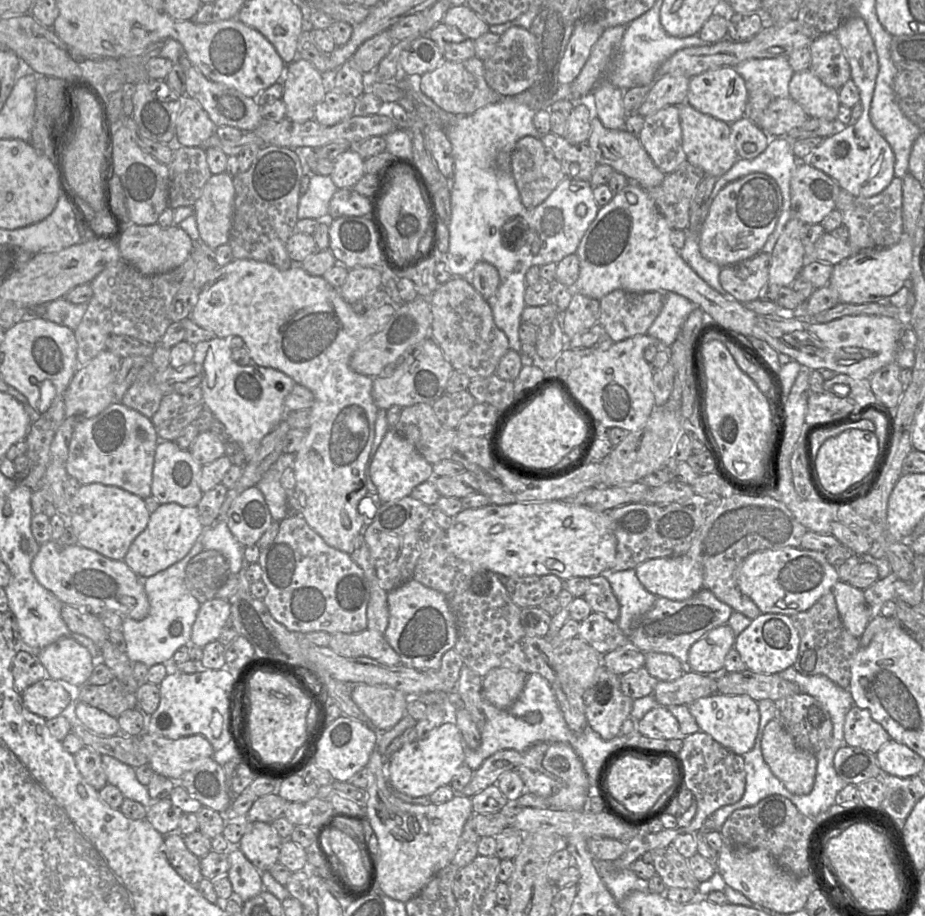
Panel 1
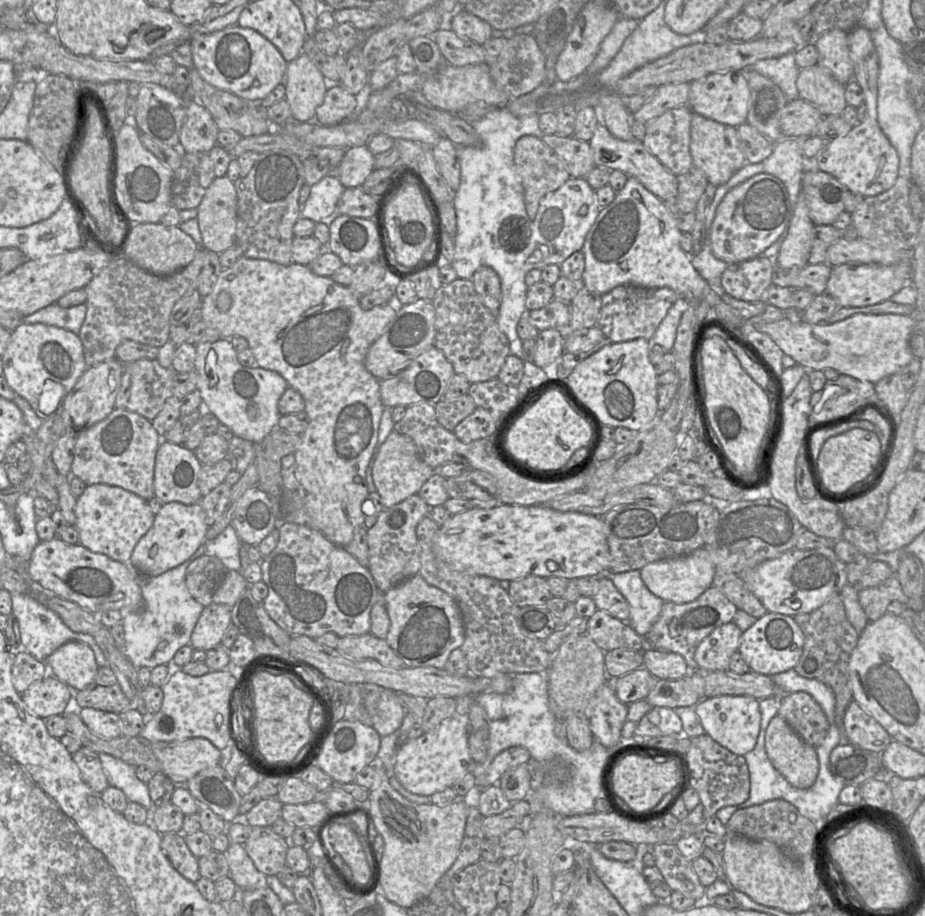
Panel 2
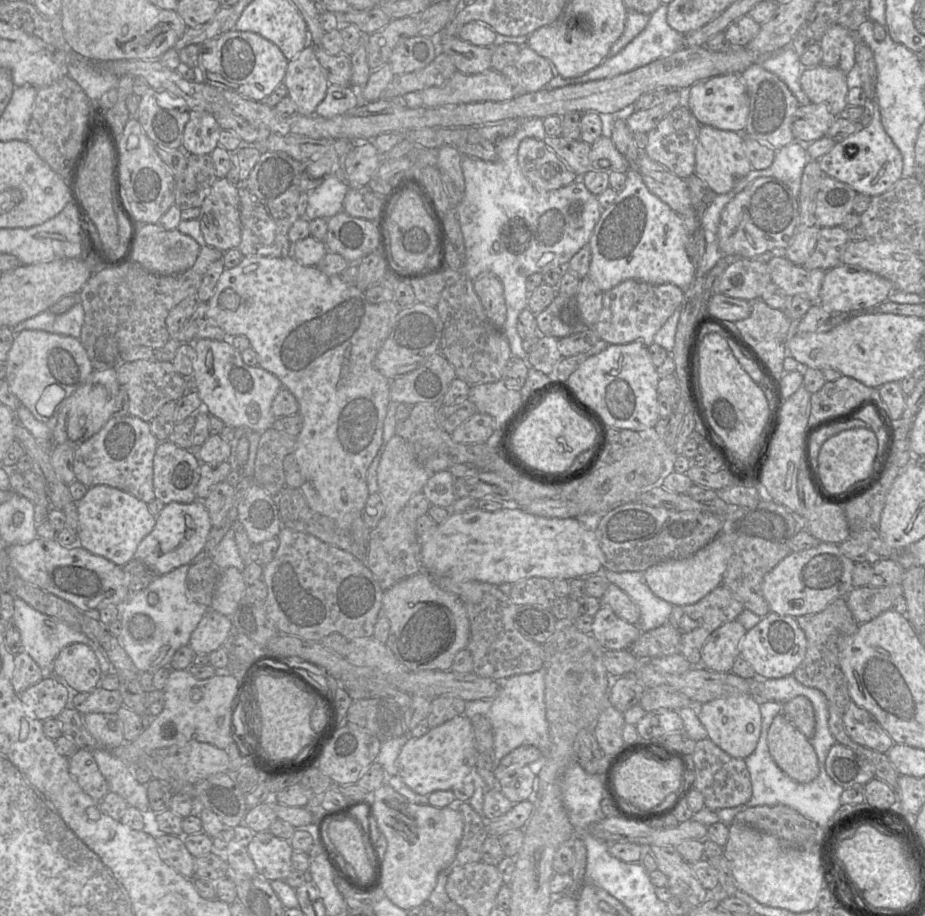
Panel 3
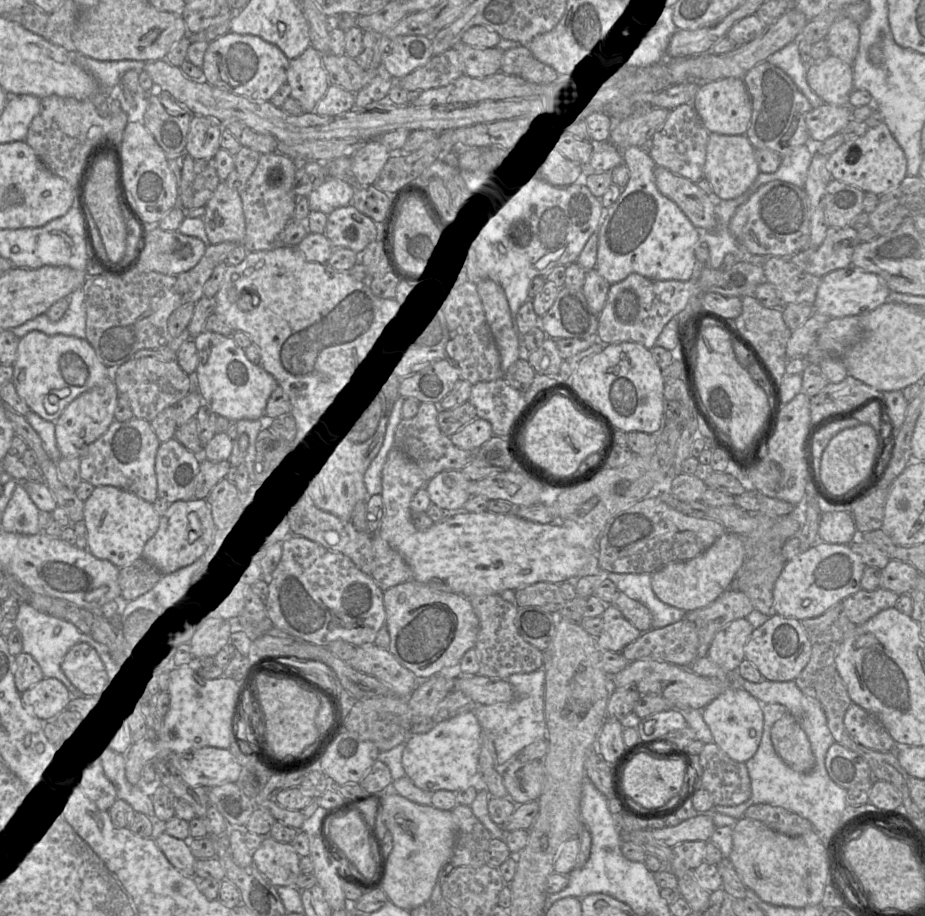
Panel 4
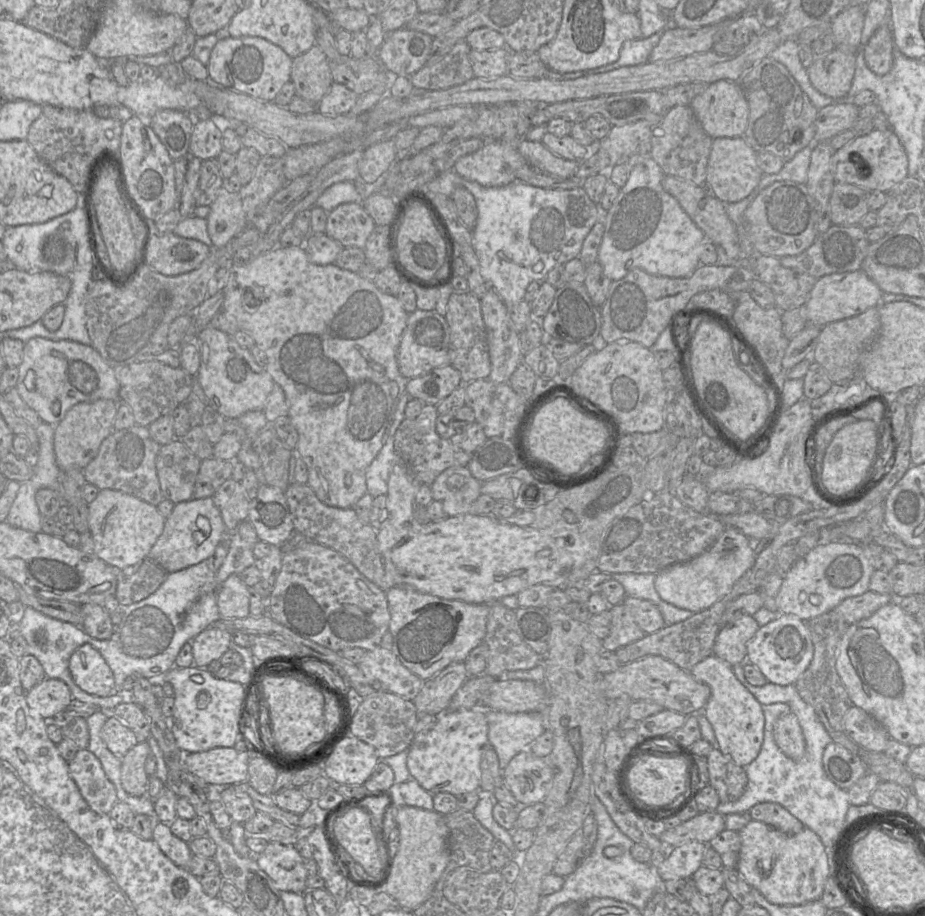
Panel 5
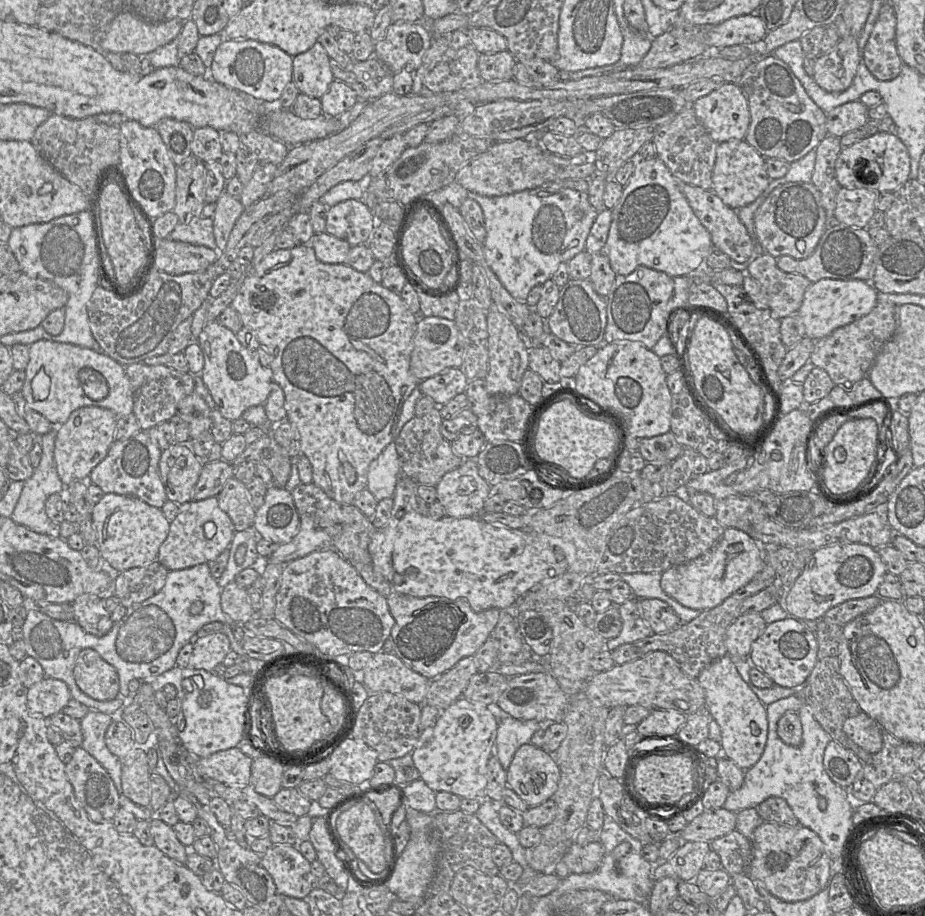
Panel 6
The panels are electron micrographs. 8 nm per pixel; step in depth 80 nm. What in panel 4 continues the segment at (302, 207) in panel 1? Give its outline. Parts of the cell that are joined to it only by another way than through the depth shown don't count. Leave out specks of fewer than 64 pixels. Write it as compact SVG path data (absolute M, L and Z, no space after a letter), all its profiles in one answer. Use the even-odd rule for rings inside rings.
M327 177L308 195L310 211L320 211L328 215L337 208L349 205L354 191L347 182L335 177Z

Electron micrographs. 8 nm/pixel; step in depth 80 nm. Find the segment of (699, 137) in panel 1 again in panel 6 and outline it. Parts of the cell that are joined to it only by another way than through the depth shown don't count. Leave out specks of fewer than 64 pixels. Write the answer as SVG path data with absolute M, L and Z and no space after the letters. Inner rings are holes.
M745 139L729 140L718 143L716 161L712 171L712 190L722 201L732 209L740 209L754 202L768 187L771 179L767 174L765 158Z

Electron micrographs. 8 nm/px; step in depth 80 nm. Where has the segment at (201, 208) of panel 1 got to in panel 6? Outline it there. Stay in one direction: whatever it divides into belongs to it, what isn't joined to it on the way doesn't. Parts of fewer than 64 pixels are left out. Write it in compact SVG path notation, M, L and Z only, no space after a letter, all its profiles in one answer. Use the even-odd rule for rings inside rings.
M225 191L215 202L216 208L213 220L213 233L217 250L225 249L230 233L237 221L243 213L243 207L239 197L233 197Z

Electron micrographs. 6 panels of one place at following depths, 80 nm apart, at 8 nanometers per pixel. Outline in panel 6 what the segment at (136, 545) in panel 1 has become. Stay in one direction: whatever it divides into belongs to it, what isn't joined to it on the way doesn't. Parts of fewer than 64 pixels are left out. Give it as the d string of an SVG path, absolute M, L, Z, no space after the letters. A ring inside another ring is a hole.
M217 496L200 501L191 500L180 504L178 514L170 522L168 536L160 546L157 560L168 571L208 563L230 547L235 532L230 517L219 507Z

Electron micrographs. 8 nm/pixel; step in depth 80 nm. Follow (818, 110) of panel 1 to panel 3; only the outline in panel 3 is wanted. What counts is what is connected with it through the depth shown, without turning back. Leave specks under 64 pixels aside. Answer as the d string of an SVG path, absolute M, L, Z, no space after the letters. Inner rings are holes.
M819 64L802 70L800 86L811 103L826 104L836 117L848 107L847 94L854 80L836 68Z

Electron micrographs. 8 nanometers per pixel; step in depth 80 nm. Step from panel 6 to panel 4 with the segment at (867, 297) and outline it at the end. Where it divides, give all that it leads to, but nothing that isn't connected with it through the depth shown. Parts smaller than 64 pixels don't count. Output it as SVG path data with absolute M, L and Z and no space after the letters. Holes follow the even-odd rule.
M850 265L831 271L821 278L813 308L815 312L826 315L830 319L860 315L884 304L890 292L880 277Z

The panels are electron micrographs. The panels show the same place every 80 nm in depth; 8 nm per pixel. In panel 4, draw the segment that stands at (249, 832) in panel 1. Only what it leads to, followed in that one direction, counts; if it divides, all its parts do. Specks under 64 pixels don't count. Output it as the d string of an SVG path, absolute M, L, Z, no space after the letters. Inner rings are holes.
M270 836L263 838L260 846L252 852L253 865L275 887L295 886L301 871L300 857L291 843L279 842Z

